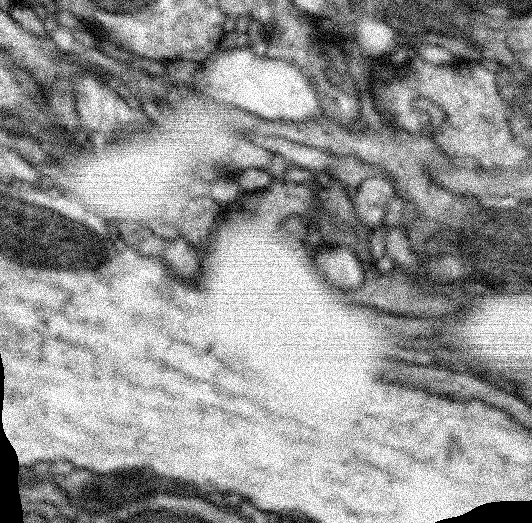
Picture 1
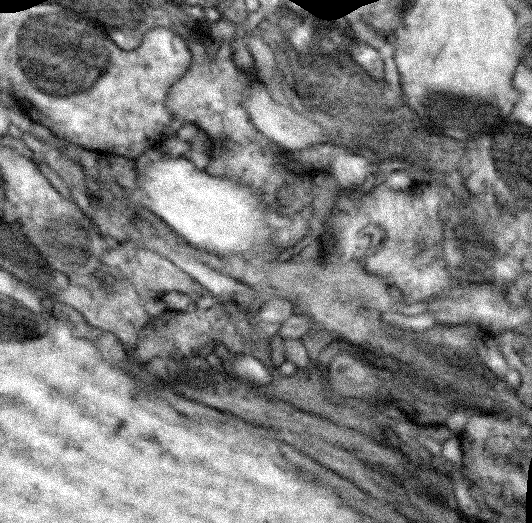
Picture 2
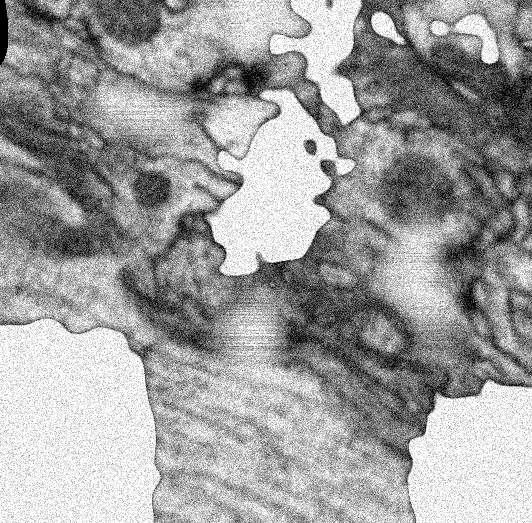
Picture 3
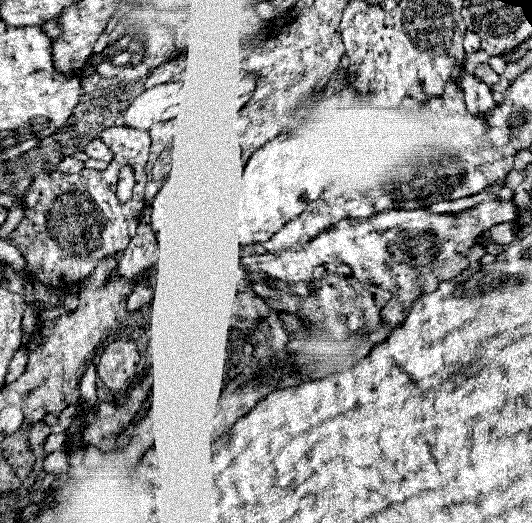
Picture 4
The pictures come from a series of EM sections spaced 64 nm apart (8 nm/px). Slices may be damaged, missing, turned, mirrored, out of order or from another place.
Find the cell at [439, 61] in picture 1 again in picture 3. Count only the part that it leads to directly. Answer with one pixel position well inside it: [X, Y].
[406, 118]

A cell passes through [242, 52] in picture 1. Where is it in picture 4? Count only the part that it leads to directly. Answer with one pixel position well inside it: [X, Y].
[279, 180]

